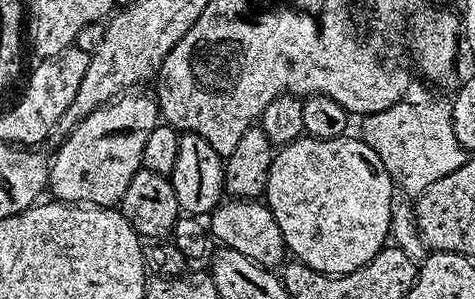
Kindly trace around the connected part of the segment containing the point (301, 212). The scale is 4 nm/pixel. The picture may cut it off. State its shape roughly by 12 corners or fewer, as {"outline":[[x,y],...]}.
{"outline":[[362,137],[280,145],[265,204],[322,274],[389,242],[393,183]]}

